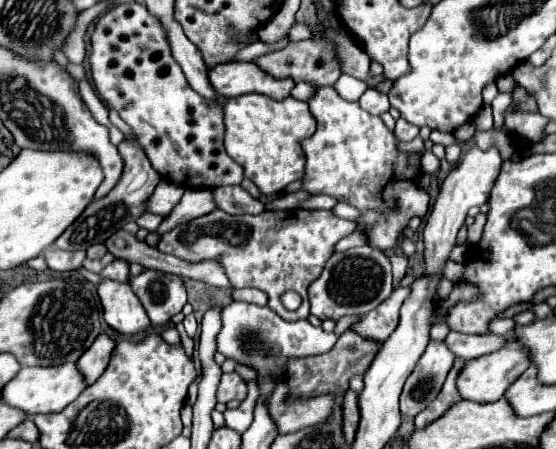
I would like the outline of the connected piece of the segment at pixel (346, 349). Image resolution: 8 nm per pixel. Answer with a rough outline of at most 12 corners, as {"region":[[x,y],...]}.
{"region":[[346,329],[332,351],[292,357],[294,399],[342,395],[380,343]]}

